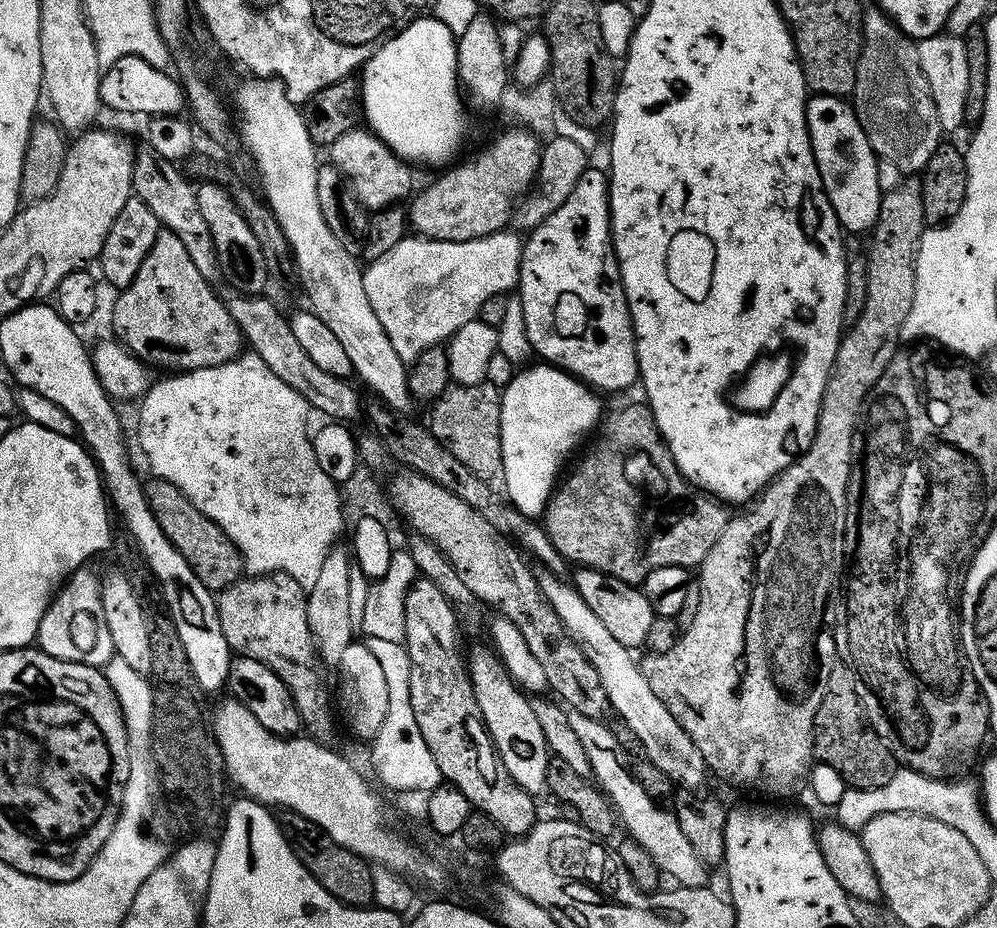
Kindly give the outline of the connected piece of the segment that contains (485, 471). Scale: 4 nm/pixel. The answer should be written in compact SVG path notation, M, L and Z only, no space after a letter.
M487 382L482 384L453 383L441 395L431 401L432 436L450 454L462 462L483 480L491 481L492 475L502 469L502 438L500 437L501 389Z

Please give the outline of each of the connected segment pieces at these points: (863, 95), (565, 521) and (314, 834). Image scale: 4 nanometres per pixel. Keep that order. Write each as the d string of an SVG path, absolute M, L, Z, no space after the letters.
M879 7L862 16L860 57L856 59L856 81L850 103L870 146L877 156L890 158L902 174L923 173L930 154L942 142L938 106L930 94L930 82L918 62L917 41L907 36Z
M647 403L628 404L625 408L620 408L617 412L610 413L609 416L607 413L603 417L602 423L595 429L591 440L591 448L585 450L584 457L573 466L572 473L568 477L565 475L557 483L552 496L548 499L548 507L544 509L542 527L547 533L550 542L556 547L557 554L564 557L566 561L571 562L573 565L581 568L596 568L599 572L610 574L614 578L618 578L622 582L633 586L643 585L646 574L650 574L650 570L656 570L658 566L682 566L689 570L699 566L706 558L706 554L710 554L710 546L714 546L714 542L718 542L722 530L726 530L730 519L730 512L715 496L702 492L699 488L687 482L681 483L681 488L674 488L678 482L680 483L680 471L670 454L670 450L664 445L660 432L656 429L656 423Z
M295 814L287 818L286 828L296 849L296 857L304 863L309 874L343 904L350 904L353 908L371 905L374 901L373 865L354 854L354 850L346 850L346 846L334 842L334 838L330 838L314 822Z

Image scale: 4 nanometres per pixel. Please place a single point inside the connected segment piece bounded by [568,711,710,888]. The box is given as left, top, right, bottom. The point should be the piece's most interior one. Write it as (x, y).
(657, 830)

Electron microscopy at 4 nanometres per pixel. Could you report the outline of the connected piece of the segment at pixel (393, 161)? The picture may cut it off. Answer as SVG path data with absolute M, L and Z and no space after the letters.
M357 126L346 130L346 134L338 134L327 152L327 159L339 170L351 195L352 192L356 195L354 200L359 207L365 210L385 208L407 201L413 195L413 169L409 161L400 159L386 142L379 140L375 132L367 127Z

